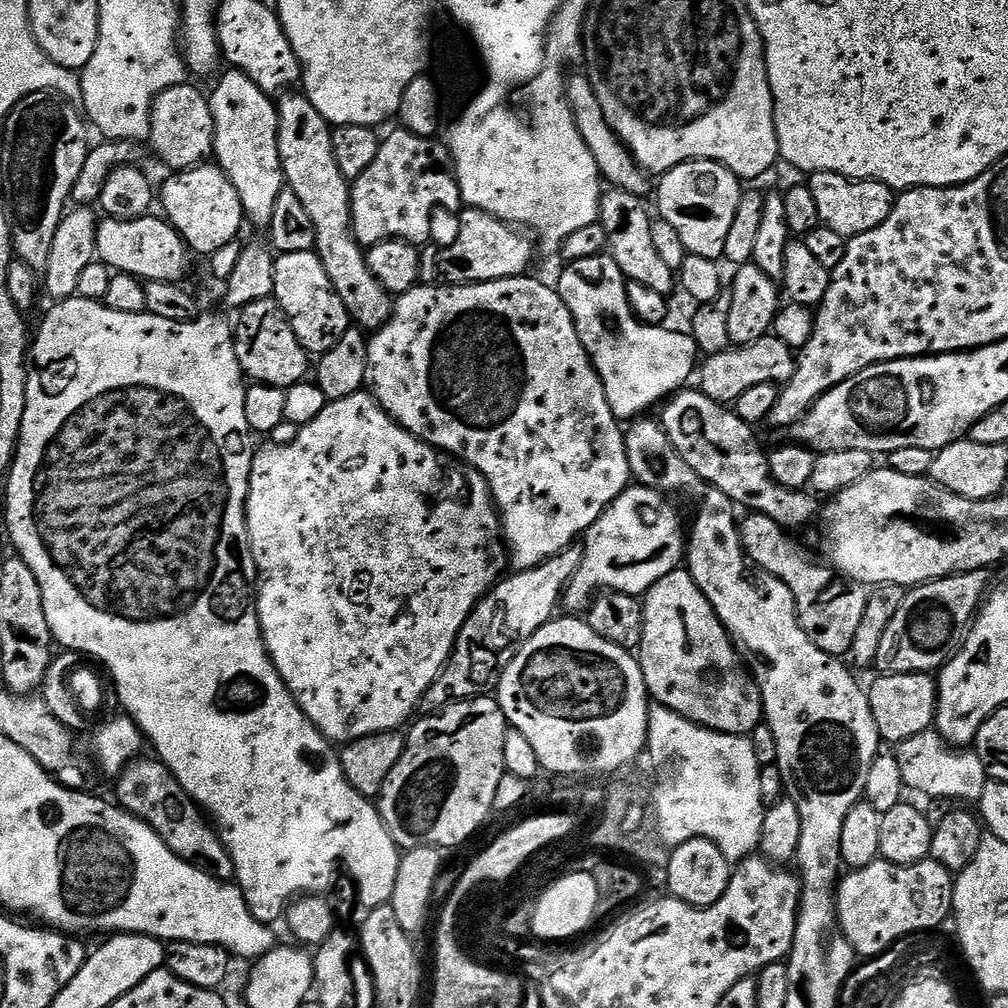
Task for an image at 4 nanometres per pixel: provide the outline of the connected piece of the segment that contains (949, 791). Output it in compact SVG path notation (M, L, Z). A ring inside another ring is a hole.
M934 730L918 733L900 742L894 753L900 766L905 787L909 791L914 790L932 798L956 798L958 800L978 802L988 783L987 772L985 767L982 766L981 760L976 756L975 751L964 750L968 752L962 752L958 749L951 748Z

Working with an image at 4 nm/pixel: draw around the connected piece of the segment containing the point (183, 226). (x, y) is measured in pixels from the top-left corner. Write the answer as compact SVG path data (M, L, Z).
M205 162L199 168L188 168L185 172L169 175L164 189L159 189L158 200L164 203L163 215L184 243L193 253L201 252L210 258L222 246L237 239L240 227L245 227L246 219L238 190L231 184L227 174L212 162Z

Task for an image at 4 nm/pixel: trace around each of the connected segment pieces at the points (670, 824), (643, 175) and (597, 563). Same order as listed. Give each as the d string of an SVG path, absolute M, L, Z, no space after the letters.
M653 703L648 710L646 748L649 753L652 751L654 763L665 763L656 792L654 788L654 811L656 831L660 833L660 841L669 850L694 838L706 838L714 842L714 846L718 846L718 850L722 850L728 860L739 862L747 860L759 849L766 806L762 802L762 794L756 788L758 768L752 759L751 743L746 742L745 737L703 728L700 724L690 722L685 716L678 715L674 710Z
M569 75L566 83L568 104L572 108L572 117L578 126L578 134L582 134L590 154L594 154L594 162L598 166L601 177L607 183L609 180L609 185L612 188L621 188L641 198L647 197L647 192L648 195L650 192L650 184L648 188L649 173L638 166L626 145L621 142L616 131L610 126L610 122L606 122L606 114L602 114L602 106L598 102L598 94L594 94L594 86L588 80L587 75Z
M629 486L608 509L588 528L582 540L584 557L568 587L564 589L562 608L568 614L587 613L597 595L605 590L625 592L643 597L666 574L677 571L686 556L686 524L680 521L680 512L669 497L655 488Z

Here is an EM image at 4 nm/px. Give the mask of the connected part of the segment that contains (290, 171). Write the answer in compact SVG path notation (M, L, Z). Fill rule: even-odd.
M289 90L279 97L278 109L280 117L277 136L278 154L281 155L284 178L287 187L291 188L294 194L298 194L306 214L310 214L310 222L314 222L316 235L314 251L319 256L326 274L330 274L330 282L334 290L338 290L338 298L342 298L351 323L364 330L378 329L391 318L394 300L378 282L378 278L370 274L364 261L365 249L357 242L356 235L352 232L352 193L350 182L342 174L342 170L338 170L338 162L334 162L333 125L329 124L326 118L322 118L322 114L318 114L318 110L307 96L296 90Z

